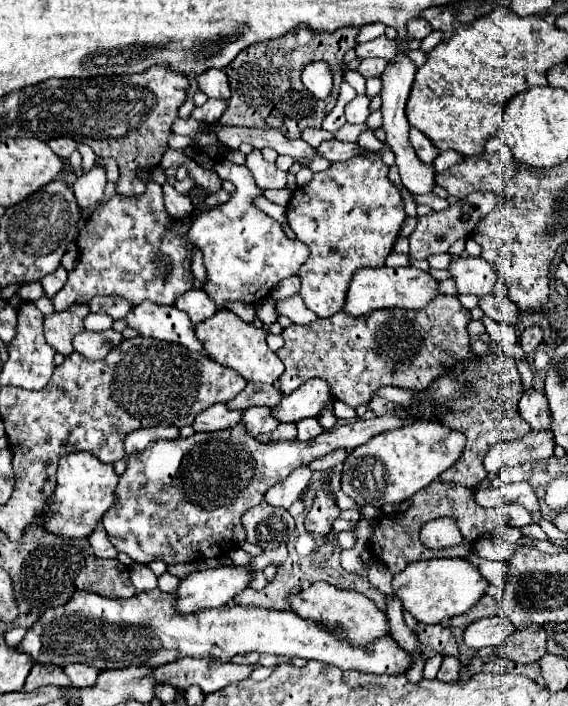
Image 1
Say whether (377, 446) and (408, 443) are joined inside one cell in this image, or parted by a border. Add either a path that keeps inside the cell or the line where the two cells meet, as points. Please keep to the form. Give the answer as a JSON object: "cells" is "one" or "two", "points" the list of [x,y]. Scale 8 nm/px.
{"cells":"one","points":[[389,440]]}

